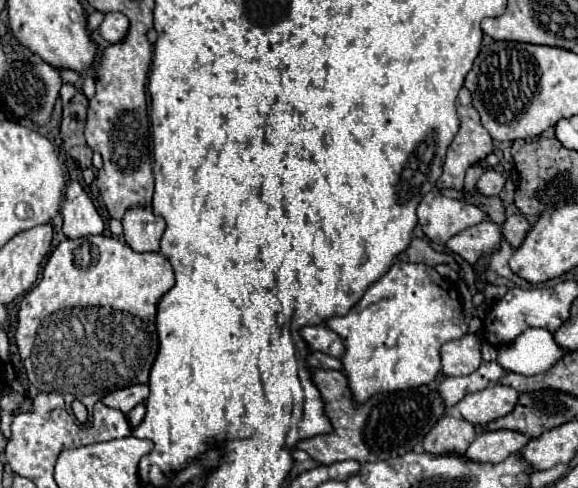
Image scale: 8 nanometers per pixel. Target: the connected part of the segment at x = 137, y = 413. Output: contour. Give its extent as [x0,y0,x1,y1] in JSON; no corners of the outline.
[128,403,146,429]

